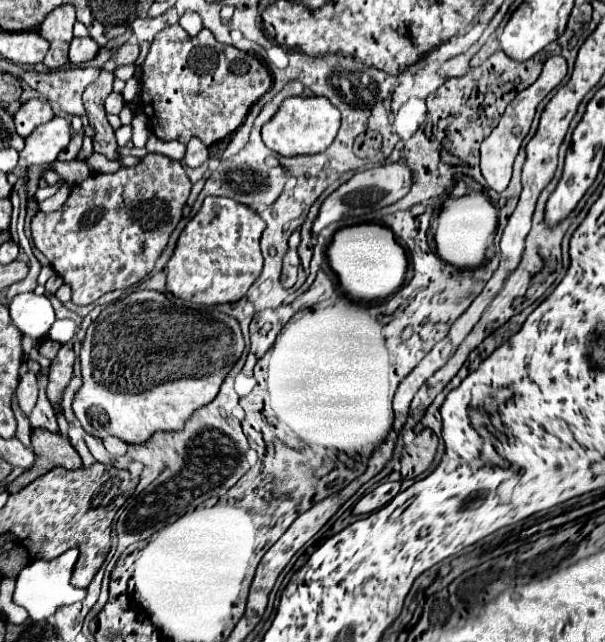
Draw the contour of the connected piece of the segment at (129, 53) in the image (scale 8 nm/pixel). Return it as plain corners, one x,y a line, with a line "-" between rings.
126,42
124,46
120,46
114,56
104,64
106,70
114,70
122,64
134,64
136,58
138,58
138,52
140,52
140,46
136,42

